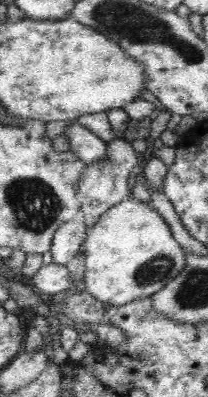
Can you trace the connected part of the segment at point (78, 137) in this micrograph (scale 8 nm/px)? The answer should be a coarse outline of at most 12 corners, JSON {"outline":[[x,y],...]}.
{"outline":[[74,122],[63,133],[84,163],[107,162],[107,142]]}

